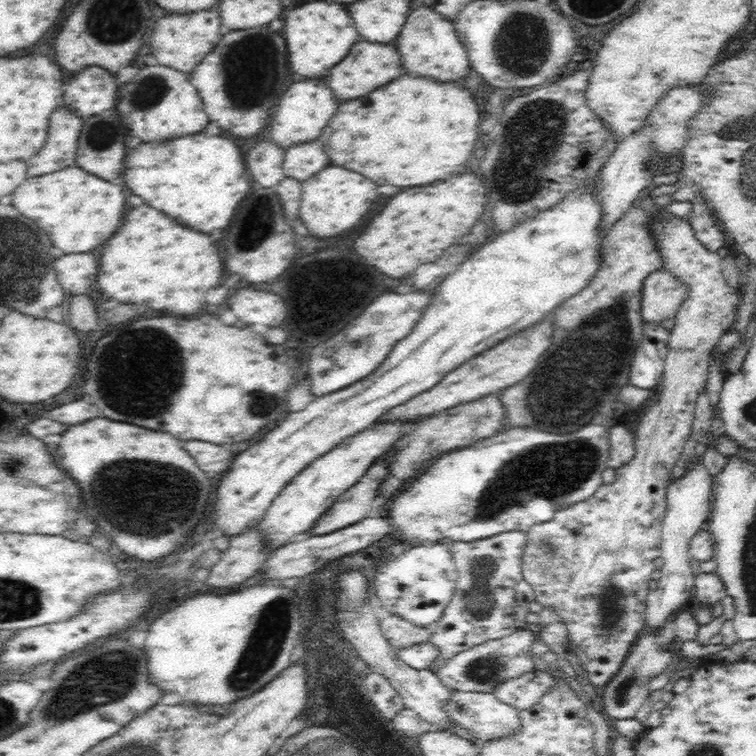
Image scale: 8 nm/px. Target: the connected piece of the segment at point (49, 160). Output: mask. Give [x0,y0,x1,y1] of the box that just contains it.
[28,108,82,176]

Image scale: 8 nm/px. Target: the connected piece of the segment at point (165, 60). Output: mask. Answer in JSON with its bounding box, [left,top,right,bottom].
[150,10,228,72]

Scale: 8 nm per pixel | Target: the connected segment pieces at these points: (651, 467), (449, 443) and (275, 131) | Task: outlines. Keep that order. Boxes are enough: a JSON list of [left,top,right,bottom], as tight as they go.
[[521,208,741,691],[378,394,506,496],[264,80,338,150]]

